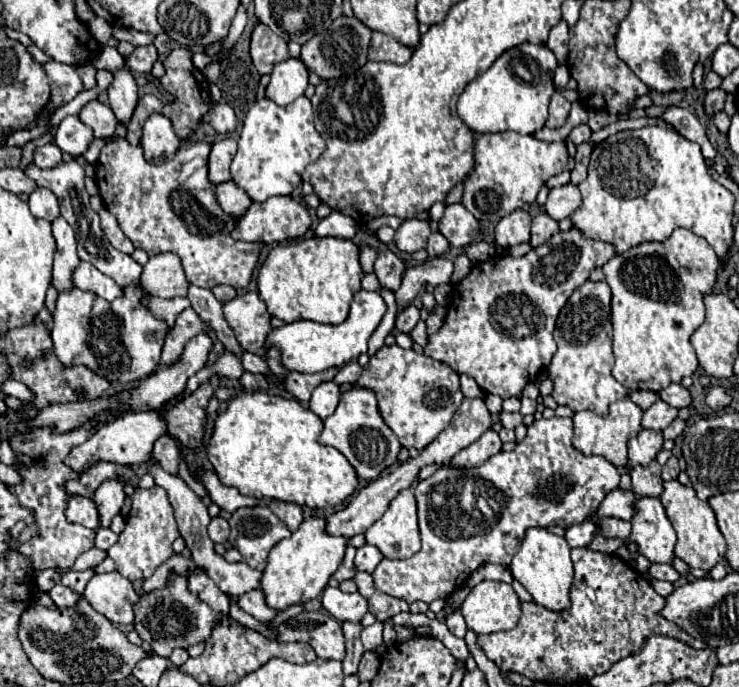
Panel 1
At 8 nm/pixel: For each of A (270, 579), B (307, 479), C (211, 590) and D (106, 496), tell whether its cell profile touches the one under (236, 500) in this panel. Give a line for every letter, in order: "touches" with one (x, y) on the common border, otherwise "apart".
A: apart
B: touches (234, 487)
C: apart
D: apart

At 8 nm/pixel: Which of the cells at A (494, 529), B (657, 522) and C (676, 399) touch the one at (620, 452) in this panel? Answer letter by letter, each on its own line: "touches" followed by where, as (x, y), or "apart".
A: touches (592, 454)
B: apart
C: apart

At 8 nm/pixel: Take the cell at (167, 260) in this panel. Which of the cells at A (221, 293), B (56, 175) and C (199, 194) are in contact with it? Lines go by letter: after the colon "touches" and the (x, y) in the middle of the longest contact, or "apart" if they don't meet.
A: apart
B: touches (140, 275)
C: touches (180, 261)

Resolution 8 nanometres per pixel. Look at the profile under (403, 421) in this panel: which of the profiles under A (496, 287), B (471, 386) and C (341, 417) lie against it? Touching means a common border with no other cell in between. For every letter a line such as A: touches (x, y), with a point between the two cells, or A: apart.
A: touches (443, 362)
B: touches (460, 386)
C: touches (380, 412)

